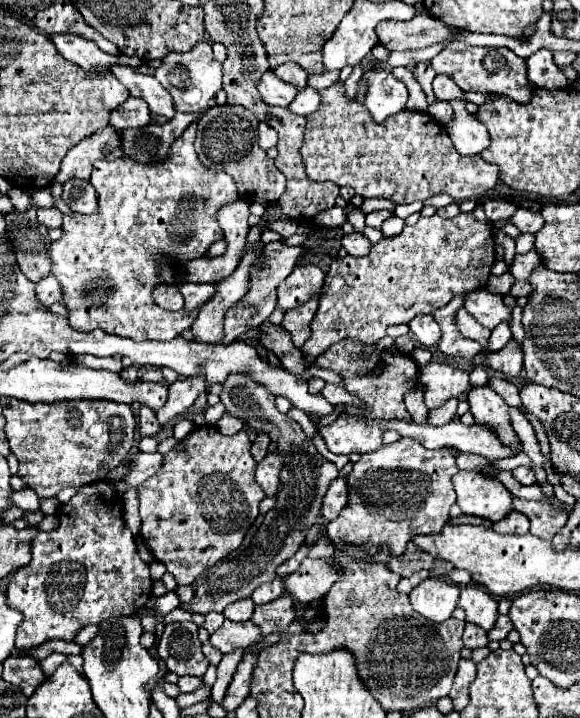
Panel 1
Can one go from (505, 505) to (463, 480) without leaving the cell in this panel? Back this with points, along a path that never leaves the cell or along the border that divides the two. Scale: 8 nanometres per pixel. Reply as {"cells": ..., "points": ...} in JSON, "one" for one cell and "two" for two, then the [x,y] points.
{"cells":"one","points":[[487,500]]}

